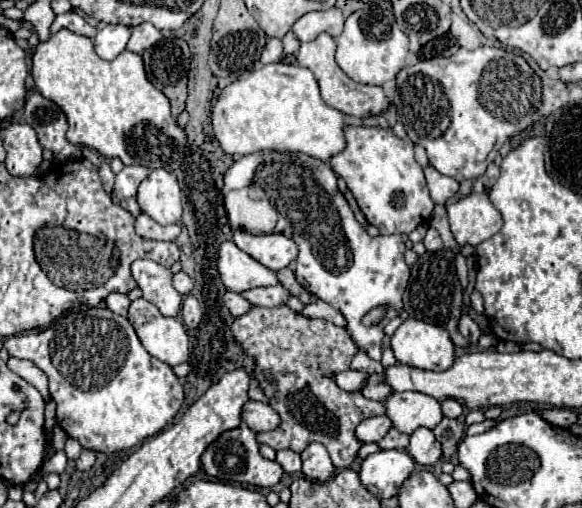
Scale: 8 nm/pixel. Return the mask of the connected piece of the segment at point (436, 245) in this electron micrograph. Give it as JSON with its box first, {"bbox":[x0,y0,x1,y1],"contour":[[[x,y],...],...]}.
{"bbox":[424,229,444,251],"contour":[[[428,229],[426,237],[424,237],[424,245],[426,245],[426,251],[440,251],[444,247],[436,229]]]}

